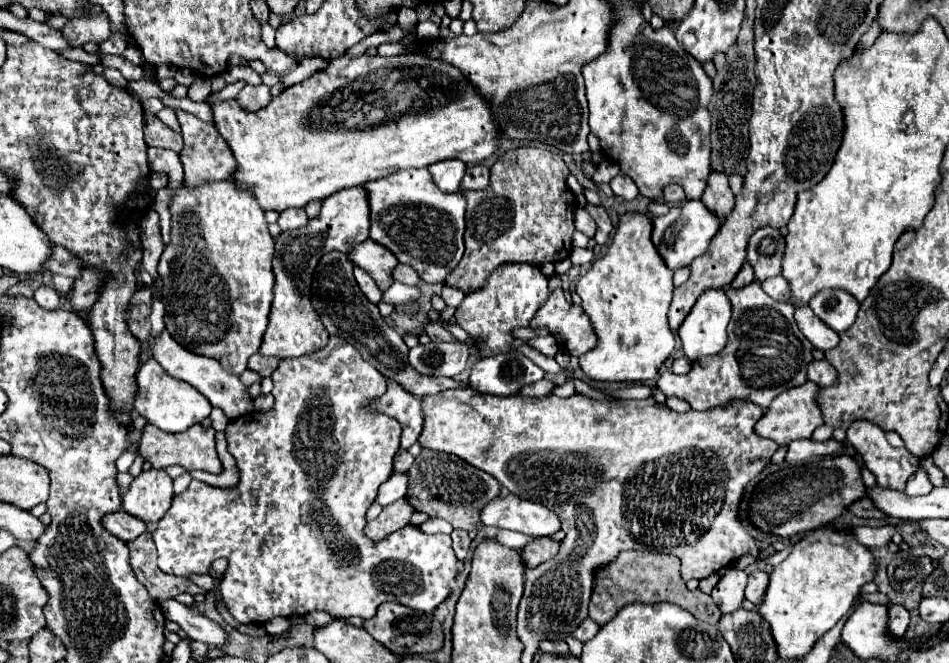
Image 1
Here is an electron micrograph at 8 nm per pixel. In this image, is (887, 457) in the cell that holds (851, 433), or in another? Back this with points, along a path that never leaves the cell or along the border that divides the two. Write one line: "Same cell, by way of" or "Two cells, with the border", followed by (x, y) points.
Same cell, by way of (859, 437), (868, 432), (883, 447)

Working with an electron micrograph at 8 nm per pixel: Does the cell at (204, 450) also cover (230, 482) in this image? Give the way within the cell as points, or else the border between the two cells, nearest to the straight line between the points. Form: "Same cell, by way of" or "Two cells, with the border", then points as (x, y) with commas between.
Two cells, with the border (190, 473), (201, 470), (220, 475), (220, 472), (222, 472), (222, 465), (215, 449), (216, 432)

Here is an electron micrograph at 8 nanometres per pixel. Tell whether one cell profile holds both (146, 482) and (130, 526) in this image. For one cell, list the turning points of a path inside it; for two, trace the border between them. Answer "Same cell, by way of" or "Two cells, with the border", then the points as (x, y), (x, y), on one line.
Two cells, with the border (121, 509), (146, 523)

